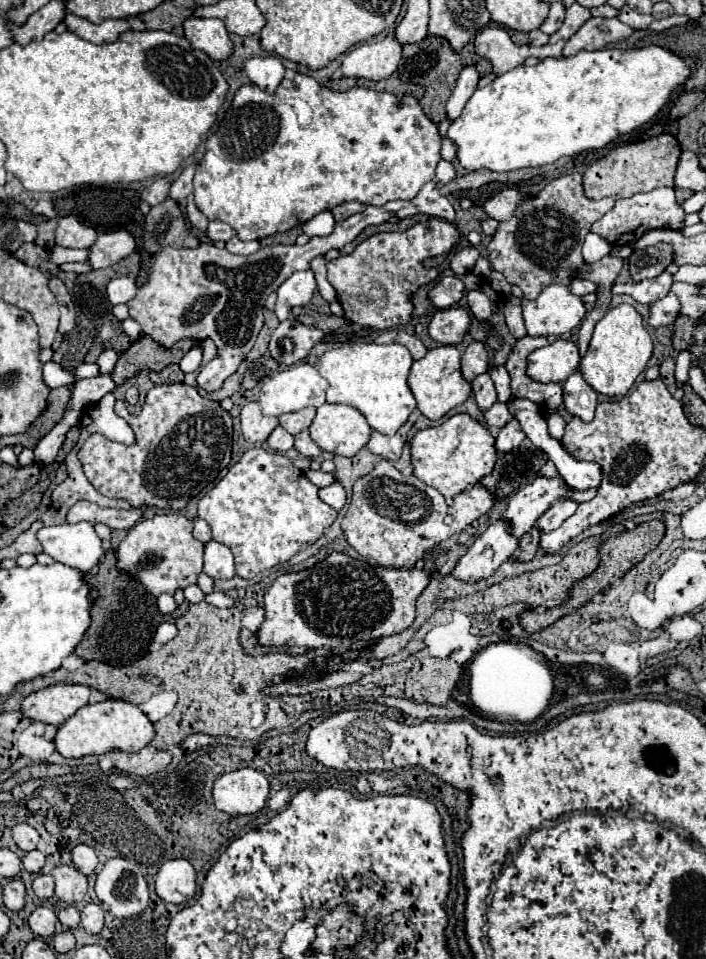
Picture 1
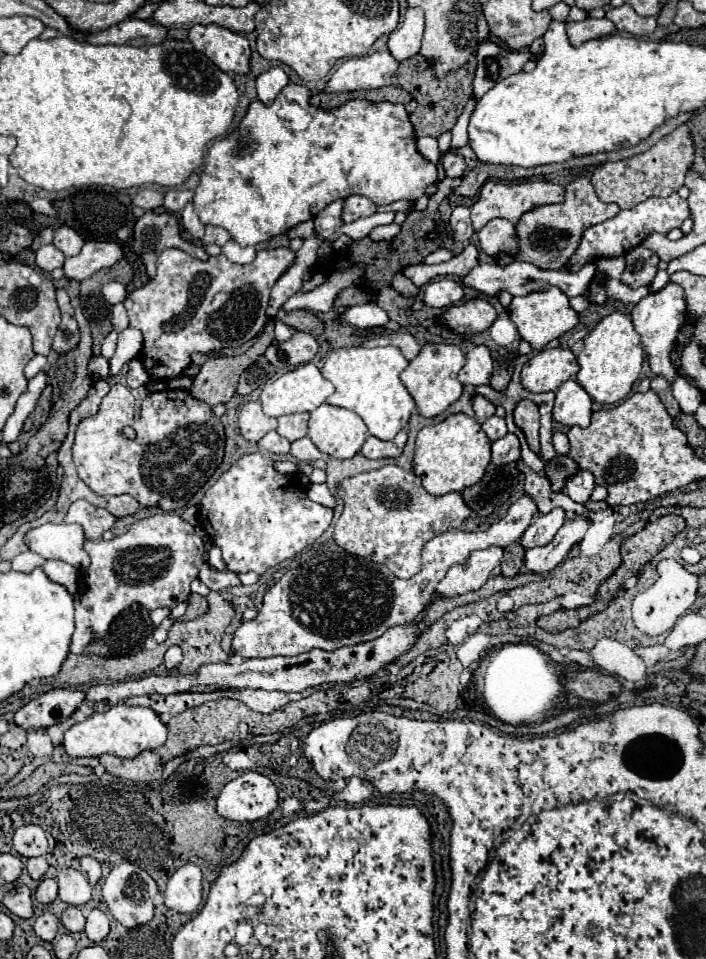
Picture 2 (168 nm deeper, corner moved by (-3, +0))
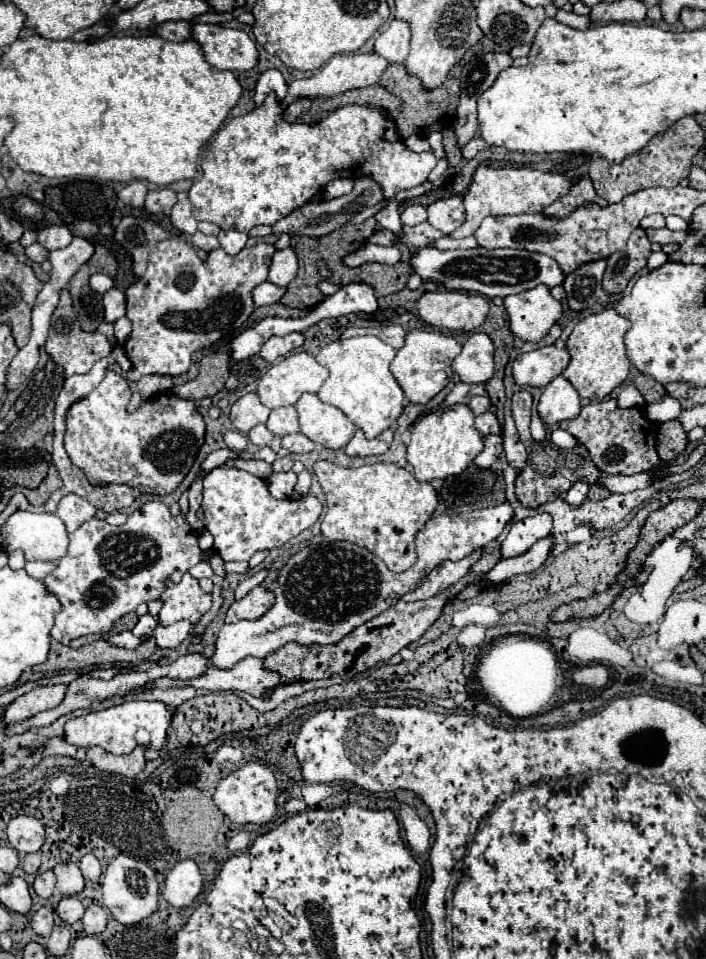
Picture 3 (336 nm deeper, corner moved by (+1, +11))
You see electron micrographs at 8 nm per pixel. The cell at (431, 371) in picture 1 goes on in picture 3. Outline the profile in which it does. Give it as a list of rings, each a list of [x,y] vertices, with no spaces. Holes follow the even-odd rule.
[[[414,329],[406,335],[404,347],[400,347],[396,351],[396,357],[390,365],[392,375],[396,377],[398,385],[404,391],[404,397],[410,403],[428,403],[436,393],[440,393],[448,381],[454,377],[452,373],[452,361],[454,357],[460,353],[460,345],[456,339],[438,333],[438,331],[422,331],[422,329]]]

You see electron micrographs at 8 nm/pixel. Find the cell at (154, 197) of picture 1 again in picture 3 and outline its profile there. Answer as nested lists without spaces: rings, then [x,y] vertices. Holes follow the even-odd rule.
[[[132,181],[128,185],[124,185],[120,191],[118,191],[118,199],[124,201],[128,207],[134,207],[134,209],[142,209],[144,207],[144,197],[146,197],[148,189],[142,181]]]

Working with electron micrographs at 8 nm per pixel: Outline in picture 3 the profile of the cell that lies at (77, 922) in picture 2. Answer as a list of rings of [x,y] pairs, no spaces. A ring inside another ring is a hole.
[[[64,897],[58,905],[58,915],[66,925],[72,925],[82,919],[86,907],[76,899],[76,897]]]

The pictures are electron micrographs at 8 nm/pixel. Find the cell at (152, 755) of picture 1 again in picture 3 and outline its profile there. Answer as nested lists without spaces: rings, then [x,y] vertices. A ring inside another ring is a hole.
[[[90,747],[86,751],[86,759],[100,771],[118,773],[126,777],[136,777],[146,765],[144,747],[136,747],[130,755],[112,755],[102,747]]]

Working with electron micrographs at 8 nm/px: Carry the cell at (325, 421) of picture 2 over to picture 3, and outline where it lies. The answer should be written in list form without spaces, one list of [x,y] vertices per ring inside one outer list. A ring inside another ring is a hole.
[[[304,393],[296,403],[296,411],[300,431],[310,441],[328,449],[342,449],[356,431],[356,425],[352,425],[340,409],[322,403],[314,393]]]

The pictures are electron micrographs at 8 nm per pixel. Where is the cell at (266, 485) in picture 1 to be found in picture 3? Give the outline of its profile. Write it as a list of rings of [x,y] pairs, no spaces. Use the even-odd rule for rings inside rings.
[[[216,467],[204,477],[202,483],[204,499],[200,507],[202,513],[198,513],[198,517],[214,537],[214,551],[224,561],[248,561],[256,551],[284,545],[288,539],[312,527],[322,511],[322,503],[316,497],[278,501],[268,493],[268,487],[260,477],[234,467]]]

